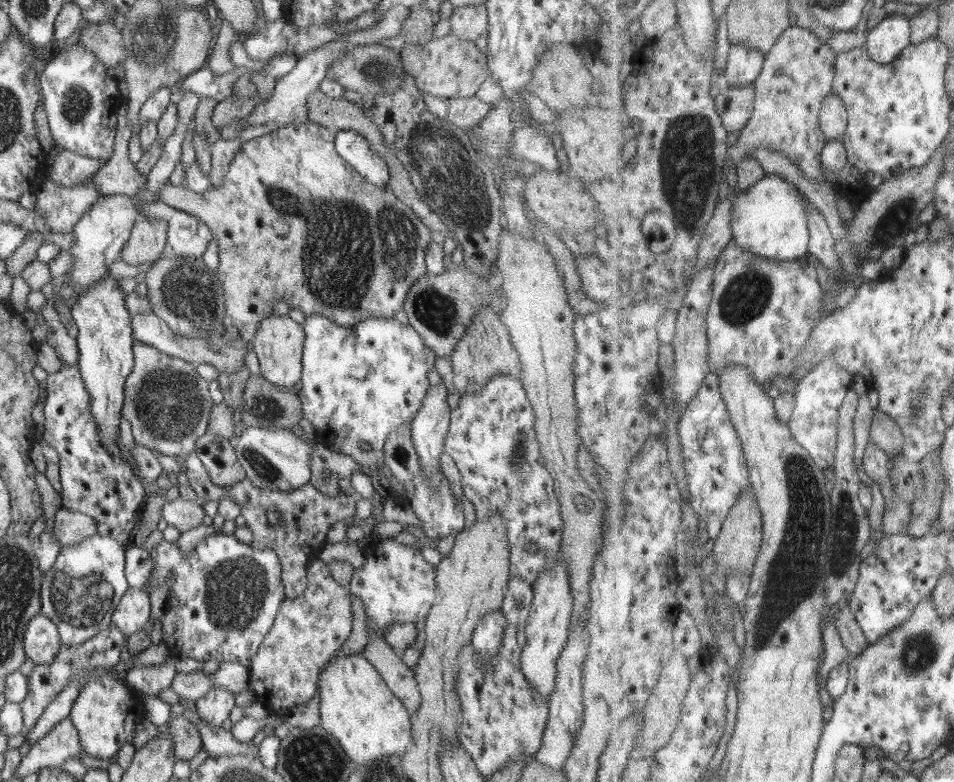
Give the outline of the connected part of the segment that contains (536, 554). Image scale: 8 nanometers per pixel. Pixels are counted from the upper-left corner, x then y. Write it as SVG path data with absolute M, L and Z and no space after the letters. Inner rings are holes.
M496 374L476 395L462 394L457 408L451 411L444 452L456 464L462 480L463 494L472 502L477 520L501 514L507 524L509 573L532 585L538 575L553 566L561 546L563 522L559 500L553 485L554 475L540 461L540 445L535 429L535 409L520 382L510 374Z

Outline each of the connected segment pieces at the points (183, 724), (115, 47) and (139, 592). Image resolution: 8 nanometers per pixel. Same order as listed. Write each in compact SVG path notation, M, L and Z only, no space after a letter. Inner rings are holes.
M184 714L170 718L166 725L173 740L176 761L189 761L203 748L203 740L199 730Z
M89 22L83 27L78 43L91 50L105 65L118 66L127 55L122 36L117 22Z
M128 587L122 595L120 603L112 613L111 622L114 623L127 637L132 633L142 634L150 618L151 603L148 593L141 588Z

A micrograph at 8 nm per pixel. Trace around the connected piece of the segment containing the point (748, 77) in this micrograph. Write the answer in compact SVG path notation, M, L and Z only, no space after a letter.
M731 44L728 60L728 69L724 75L731 86L746 86L763 75L767 53L759 48Z

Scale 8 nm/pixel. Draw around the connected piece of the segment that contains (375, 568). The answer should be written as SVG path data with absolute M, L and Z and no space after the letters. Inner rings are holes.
M394 538L379 540L362 547L364 560L359 569L355 569L349 582L349 592L358 596L366 609L366 624L377 634L385 634L385 630L396 622L416 623L427 618L428 613L438 598L435 566L428 563L416 546L395 542Z

